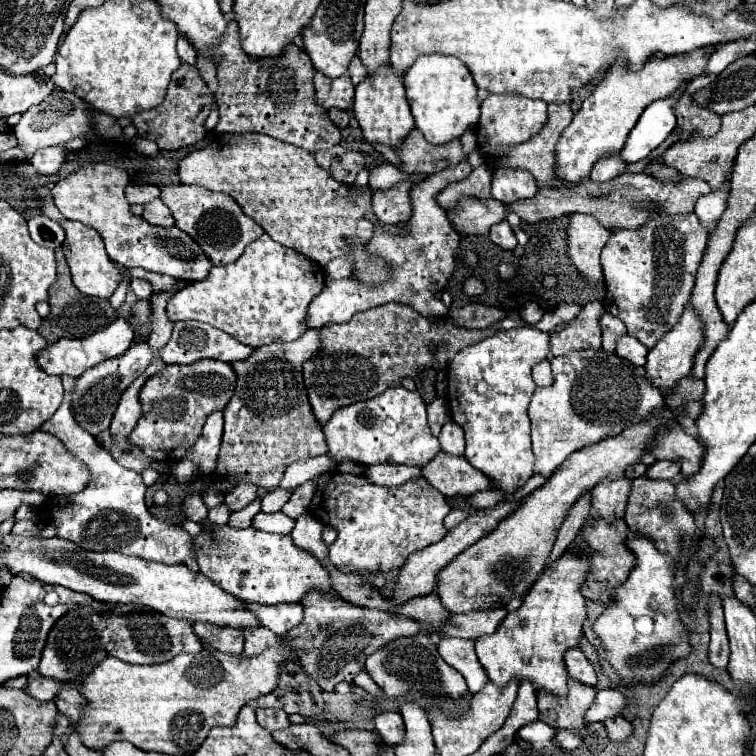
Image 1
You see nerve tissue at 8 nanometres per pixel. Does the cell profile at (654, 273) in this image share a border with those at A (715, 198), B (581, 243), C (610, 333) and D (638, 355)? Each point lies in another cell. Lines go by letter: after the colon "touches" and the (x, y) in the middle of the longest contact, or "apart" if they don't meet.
A: touches (700, 222)
B: touches (600, 256)
C: touches (618, 318)
D: touches (638, 340)

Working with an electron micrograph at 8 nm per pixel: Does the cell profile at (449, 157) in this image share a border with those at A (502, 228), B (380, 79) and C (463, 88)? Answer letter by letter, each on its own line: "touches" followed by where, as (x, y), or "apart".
A: apart
B: touches (405, 139)
C: touches (430, 142)

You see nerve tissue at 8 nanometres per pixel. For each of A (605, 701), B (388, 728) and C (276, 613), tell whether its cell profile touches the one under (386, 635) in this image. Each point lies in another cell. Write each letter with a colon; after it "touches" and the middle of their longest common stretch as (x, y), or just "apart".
A: apart
B: apart
C: touches (299, 623)

